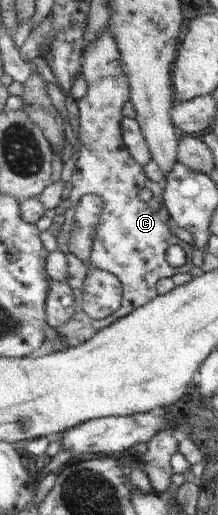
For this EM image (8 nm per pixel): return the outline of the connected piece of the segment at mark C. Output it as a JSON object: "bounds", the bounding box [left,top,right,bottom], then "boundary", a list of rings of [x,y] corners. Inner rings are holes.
{"bounds":[55,31,193,349],"boundary":[[[109,31],[102,33],[102,37],[98,37],[94,43],[90,43],[88,49],[85,49],[83,75],[88,89],[85,96],[78,101],[81,147],[75,170],[71,175],[69,199],[75,208],[82,197],[97,194],[104,197],[106,207],[96,227],[90,263],[84,263],[78,255],[70,252],[69,235],[75,214],[73,209],[65,212],[64,223],[56,237],[58,250],[63,251],[68,260],[67,283],[74,291],[76,307],[76,315],[71,322],[55,329],[65,349],[87,343],[94,335],[103,331],[104,327],[110,327],[116,321],[131,315],[132,311],[150,303],[154,297],[160,295],[156,289],[160,279],[171,278],[177,273],[186,274],[193,267],[192,247],[175,237],[168,227],[173,224],[163,204],[160,203],[163,196],[162,184],[148,179],[145,167],[136,161],[124,143],[124,107],[131,102],[131,88],[127,73],[123,69],[119,48]],[[142,189],[155,193],[154,199],[142,201],[140,199]],[[172,245],[177,245],[186,254],[186,262],[181,267],[170,267],[166,262],[166,249]],[[90,267],[112,273],[122,283],[122,307],[114,315],[102,320],[89,317],[82,307],[83,284]]]}

